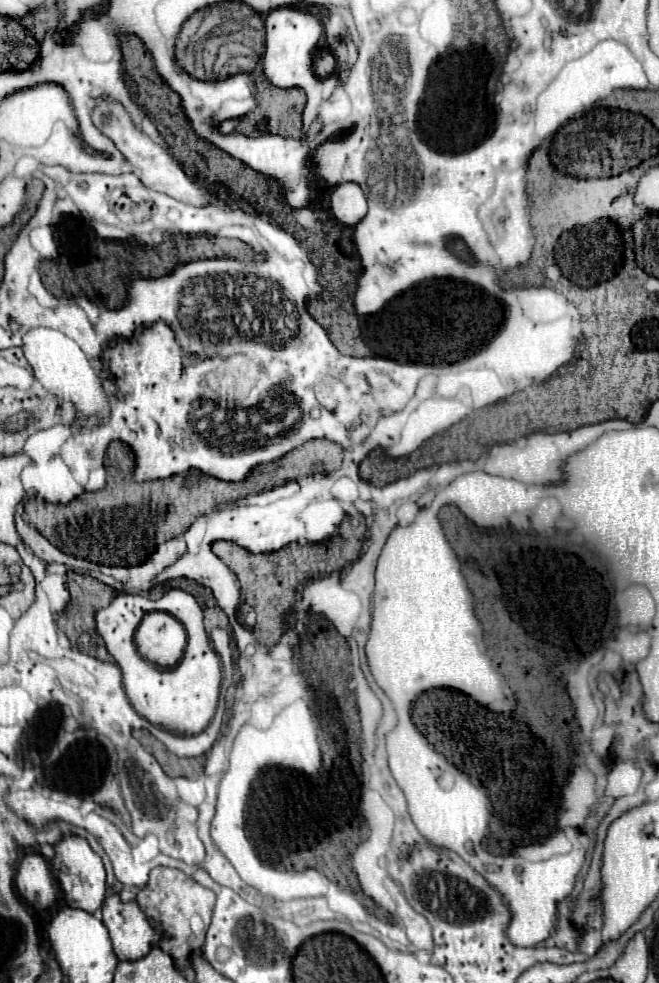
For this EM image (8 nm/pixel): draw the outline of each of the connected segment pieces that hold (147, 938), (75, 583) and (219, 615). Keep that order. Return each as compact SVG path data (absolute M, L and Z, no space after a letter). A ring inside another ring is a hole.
M108 895L102 903L102 923L106 925L114 953L120 961L144 957L156 943L156 931L136 901L124 903L120 895Z
M68 573L68 589L72 593L72 601L64 611L60 623L66 629L68 625L76 631L92 631L94 629L94 613L112 603L118 595L110 585L100 583L94 577Z
M208 605L206 607L206 627L226 627L228 629L228 619L218 607Z

